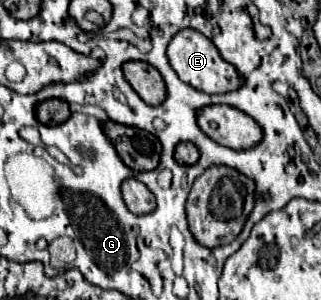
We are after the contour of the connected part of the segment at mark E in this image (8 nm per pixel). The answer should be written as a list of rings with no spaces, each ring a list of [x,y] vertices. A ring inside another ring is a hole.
[[[183,28],[171,38],[171,42],[167,46],[167,58],[171,62],[171,68],[177,72],[177,76],[185,84],[189,84],[201,92],[223,94],[223,92],[231,92],[231,90],[239,88],[243,84],[243,78],[239,76],[235,66],[225,62],[221,58],[219,50],[215,48],[215,44],[207,36],[203,36],[201,32],[193,30],[193,28]]]

